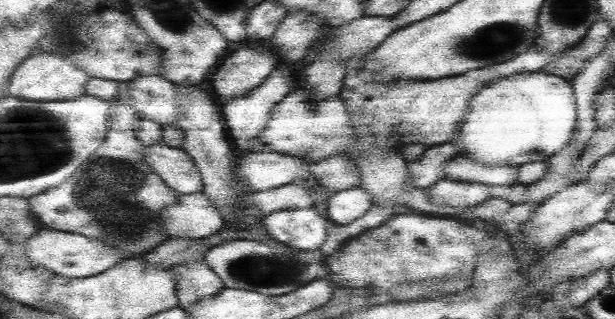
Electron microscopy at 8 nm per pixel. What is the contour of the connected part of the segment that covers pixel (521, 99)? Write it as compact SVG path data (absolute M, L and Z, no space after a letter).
M520 72L498 78L472 96L464 124L452 134L452 142L460 142L462 152L482 164L544 160L560 152L576 132L578 108L572 88L564 78L546 72Z

